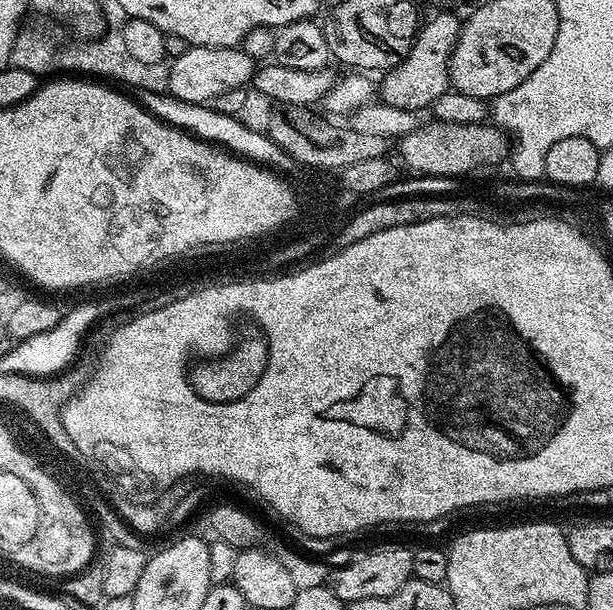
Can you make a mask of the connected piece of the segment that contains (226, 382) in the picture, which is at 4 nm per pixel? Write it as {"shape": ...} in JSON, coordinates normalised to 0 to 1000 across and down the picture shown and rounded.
{"shape":[[[390,505],[390,511],[377,511],[377,525],[370,525],[370,570],[357,570],[357,577],[325,577],[325,570],[312,570],[305,584],[299,584],[299,630],[305,630],[305,643],[325,656],[325,662],[338,662],[338,669],[377,669],[377,662],[396,662],[403,649],[416,649],[423,643],[423,630],[436,623],[436,610],[442,610],[442,544],[436,544],[436,531],[409,511],[409,505]]]}

